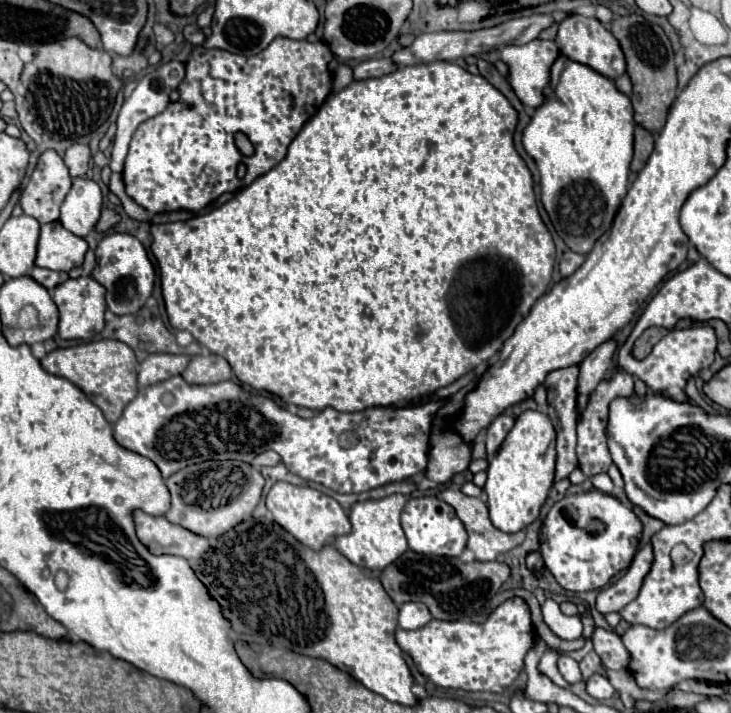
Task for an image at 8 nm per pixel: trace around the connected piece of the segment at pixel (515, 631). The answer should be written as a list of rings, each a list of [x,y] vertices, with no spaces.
[[[521,597],[501,603],[485,623],[471,621],[429,621],[425,627],[407,631],[397,629],[395,641],[407,653],[417,671],[439,687],[465,691],[503,691],[511,687],[523,669],[523,657],[531,649],[535,637],[531,613]]]

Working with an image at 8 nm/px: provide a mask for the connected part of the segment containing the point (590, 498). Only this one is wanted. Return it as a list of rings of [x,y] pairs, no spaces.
[[[601,491],[563,497],[549,509],[539,531],[545,567],[569,591],[593,591],[607,585],[615,573],[629,567],[639,537],[641,523],[635,513]]]

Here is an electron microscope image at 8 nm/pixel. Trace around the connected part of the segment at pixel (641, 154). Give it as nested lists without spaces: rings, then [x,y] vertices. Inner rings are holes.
[[[635,127],[635,153],[633,153],[633,161],[631,161],[631,171],[637,173],[645,167],[651,151],[653,151],[653,135],[649,131],[645,131],[643,127]]]

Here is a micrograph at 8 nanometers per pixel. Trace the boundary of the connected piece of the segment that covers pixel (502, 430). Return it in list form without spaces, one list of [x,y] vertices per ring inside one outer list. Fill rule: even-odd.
[[[503,413],[503,415],[499,415],[493,423],[491,423],[491,427],[489,427],[489,433],[487,433],[487,457],[491,459],[493,455],[495,455],[495,451],[499,449],[499,445],[503,443],[503,439],[507,437],[507,433],[511,431],[511,427],[513,427],[513,417],[511,415],[507,415],[507,413]]]

